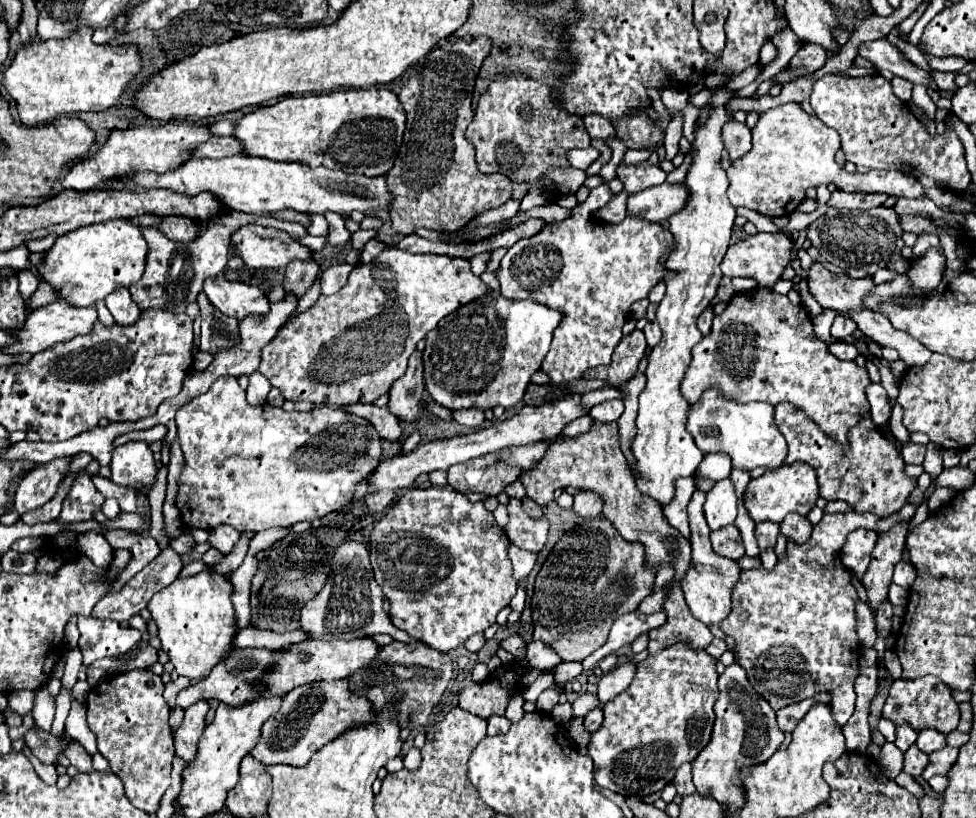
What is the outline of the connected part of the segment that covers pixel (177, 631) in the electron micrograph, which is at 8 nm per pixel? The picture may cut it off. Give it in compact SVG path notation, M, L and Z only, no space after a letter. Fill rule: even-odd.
M203 571L203 573L197 573L193 577L177 579L175 583L171 583L169 587L161 589L159 593L155 593L151 597L147 609L151 611L151 617L159 627L161 649L169 655L169 661L173 663L173 667L179 675L185 675L189 679L207 677L209 671L215 667L215 663L221 661L229 651L233 651L231 639L235 637L237 629L235 629L235 613L233 613L233 603L231 603L231 591L233 591L233 587L223 575L217 575L213 571Z

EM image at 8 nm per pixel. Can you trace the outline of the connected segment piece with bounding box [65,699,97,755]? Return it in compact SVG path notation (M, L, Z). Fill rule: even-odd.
M71 701L71 711L69 711L69 717L65 721L65 733L73 739L77 739L85 751L89 755L95 755L97 753L97 743L95 743L95 735L91 733L89 725L87 725L87 719L85 719L85 703L79 703L79 701Z

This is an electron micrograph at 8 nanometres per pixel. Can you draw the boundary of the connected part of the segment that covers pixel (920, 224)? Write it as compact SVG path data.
M905 215L905 217L899 217L899 225L903 231L911 231L911 233L921 233L921 231L937 231L937 227L931 223L931 219L925 219L925 217L913 217L913 215Z

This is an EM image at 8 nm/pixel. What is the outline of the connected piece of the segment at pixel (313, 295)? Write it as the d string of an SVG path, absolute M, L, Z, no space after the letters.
M317 279L314 284L306 291L306 293L299 298L297 309L292 313L289 319L293 319L293 317L297 316L299 313L309 309L312 307L319 296L321 295L321 286L320 281Z

